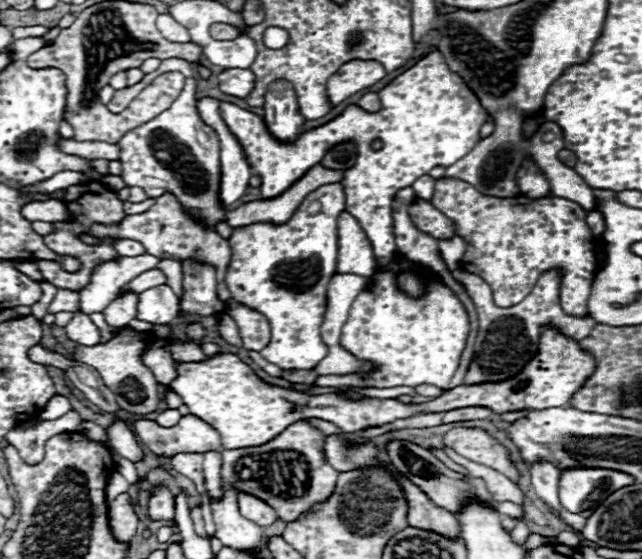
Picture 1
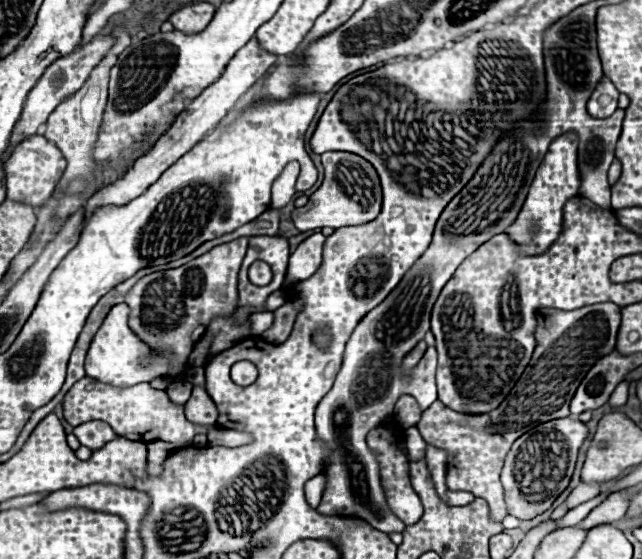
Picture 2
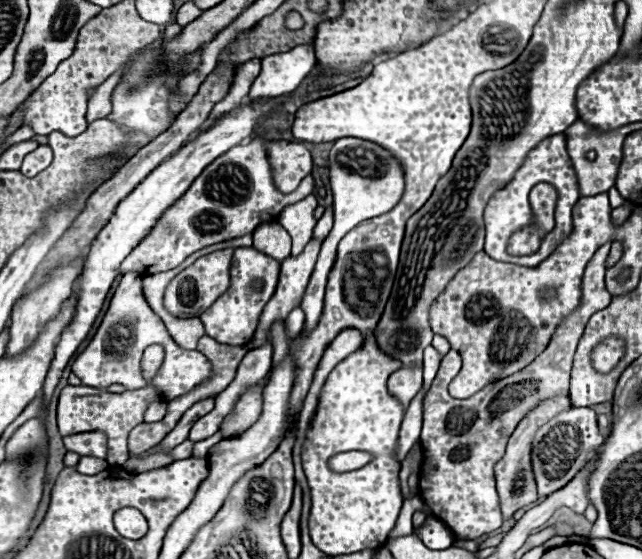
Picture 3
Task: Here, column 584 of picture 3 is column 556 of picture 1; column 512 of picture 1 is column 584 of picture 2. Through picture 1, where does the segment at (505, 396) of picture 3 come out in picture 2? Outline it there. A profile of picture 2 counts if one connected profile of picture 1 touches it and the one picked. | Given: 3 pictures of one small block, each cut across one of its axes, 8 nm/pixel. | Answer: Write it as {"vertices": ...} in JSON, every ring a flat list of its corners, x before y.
{"vertices":[[612,302,582,306,578,310,568,310,568,312,556,310,556,308,542,308,538,312,534,356,532,356,528,368,524,370,524,374,520,376,518,384,510,390,506,400,498,408,494,408,494,412,486,412,482,416,466,416,466,414,446,408,440,400,434,402,430,408,426,408,422,414,422,420,418,422,416,428,420,430,422,438,428,444,446,450,446,454,448,454,448,466,446,466,448,488,450,490,466,490,478,498,484,498,490,504,490,518,494,522,502,522,508,516,504,492,502,492,502,482,500,482,500,470,502,470,506,452,510,452,512,442,518,436,522,436,524,432,528,432,530,426,570,416,570,400,572,400,578,384,582,382,582,378,586,376,586,372,590,370,590,366,598,358,612,352,612,348,616,344,618,328,620,328,620,306,616,306]]}

